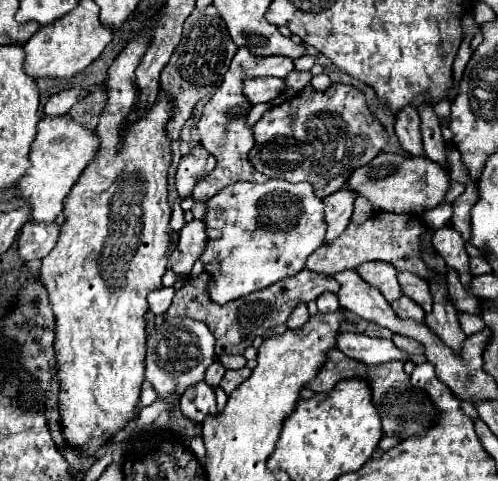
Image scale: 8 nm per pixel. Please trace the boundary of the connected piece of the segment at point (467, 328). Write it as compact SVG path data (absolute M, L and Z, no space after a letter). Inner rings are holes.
M458 315L460 317L460 325L464 329L464 333L472 335L476 331L482 331L482 321L476 315Z

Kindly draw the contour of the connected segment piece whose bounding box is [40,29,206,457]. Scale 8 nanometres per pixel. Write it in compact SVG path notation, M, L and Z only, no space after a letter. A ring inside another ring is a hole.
M144 29L144 33L140 35L140 39L134 39L126 45L126 49L118 55L118 59L110 65L110 71L108 71L108 81L106 81L106 89L108 89L108 105L104 107L104 113L100 117L100 123L96 127L96 133L100 135L100 151L98 155L94 157L94 161L84 169L84 173L80 175L80 179L76 181L76 185L72 187L72 191L68 193L68 197L64 199L64 215L66 215L66 221L60 229L60 239L56 243L56 247L42 259L42 269L40 269L40 281L42 285L46 287L48 291L48 297L50 297L50 305L52 305L52 311L54 311L54 317L56 317L56 341L54 341L54 351L56 351L56 365L58 365L58 381L60 381L60 395L58 395L58 423L62 427L62 435L64 435L64 443L68 447L74 447L78 449L82 455L88 455L88 457L96 457L96 451L106 443L110 441L118 431L122 431L128 421L132 421L138 411L138 399L140 399L140 387L144 383L144 355L146 355L146 313L148 313L148 293L150 291L156 291L156 289L162 289L162 275L166 271L166 265L176 273L176 275L188 275L194 261L200 257L200 253L204 251L204 241L206 241L206 229L204 229L204 223L202 221L190 221L186 223L180 231L178 231L178 243L176 243L176 249L174 249L174 231L168 227L170 223L170 215L172 215L172 209L166 201L166 195L168 195L168 189L166 189L166 173L168 173L168 165L170 165L170 143L168 137L164 137L164 121L168 121L168 101L164 101L164 93L158 95L158 101L154 103L152 111L144 113L136 123L128 125L126 131L124 131L124 137L122 137L122 123L124 119L128 117L128 113L134 111L134 105L138 101L138 89L134 87L134 69L136 65L140 63L140 57L144 57L144 49L148 47L148 41L150 41L150 29Z

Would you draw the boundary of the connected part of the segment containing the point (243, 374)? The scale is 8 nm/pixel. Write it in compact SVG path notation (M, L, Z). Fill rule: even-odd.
M242 367L242 369L236 369L236 371L226 371L220 387L226 391L226 395L230 395L242 381L246 381L250 377L250 369L248 367Z

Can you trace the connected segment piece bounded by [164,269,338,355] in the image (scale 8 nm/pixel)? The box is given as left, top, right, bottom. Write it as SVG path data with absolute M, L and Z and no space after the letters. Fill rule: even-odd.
M302 271L296 277L288 277L286 281L278 281L270 287L266 287L264 291L254 291L248 297L240 297L232 303L226 305L216 305L212 301L208 301L208 275L202 273L196 279L186 279L184 287L180 291L176 291L174 295L174 303L170 305L170 309L166 311L164 319L172 319L172 317L192 317L198 321L204 321L212 335L216 337L216 355L242 355L244 349L248 345L252 345L254 337L262 337L266 329L276 327L286 323L290 311L300 305L300 303L310 303L314 299L318 299L322 293L332 291L338 293L338 283L332 277L320 277L312 271Z

